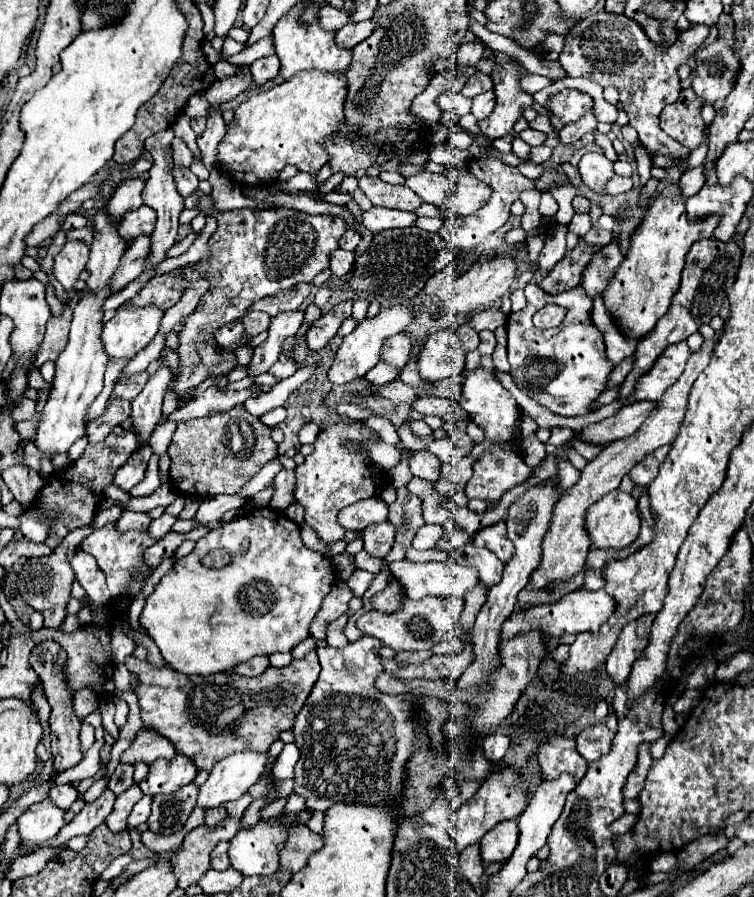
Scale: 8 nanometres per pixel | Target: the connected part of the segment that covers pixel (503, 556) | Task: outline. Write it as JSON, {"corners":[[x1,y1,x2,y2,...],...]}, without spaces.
{"corners":[[495,523,491,527,485,527,483,531,477,531,477,535,473,537,473,543,475,543,475,547,493,551,503,563,507,563,511,559,511,555,515,553,513,543,507,537,505,523]]}

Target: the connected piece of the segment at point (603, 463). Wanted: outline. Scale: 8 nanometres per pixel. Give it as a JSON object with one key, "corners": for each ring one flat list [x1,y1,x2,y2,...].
{"corners":[[721,331,715,333,715,337,711,341,705,341,701,351,693,353,685,365,685,371,683,375,677,379,677,383,673,383,661,397,661,401,657,403,655,411,647,417,647,421,629,437,625,439,619,439,607,447,603,447,603,451,587,463,587,467,581,471,581,479,571,487,567,489,561,499,555,503,553,507,553,515,551,515,551,523,549,523,549,529,543,537,543,543,541,543,541,563,537,565,537,569,531,573,531,579,529,579,529,589,545,589,545,587,551,587,555,585,557,581,569,581,573,579,585,565,585,557,589,553,589,547,591,547,591,541,587,539,587,533,585,533,585,511,597,503,599,499,603,499,609,491,617,489,621,479,631,471,631,467,635,467,635,463,639,463,643,457,647,457,651,451,655,451,657,447,661,445,667,445,667,443,673,443,673,439,677,437,679,433,679,427,683,423,683,417,685,417,685,411,687,411,687,395,689,395,689,389,693,385,693,381,699,377,699,373,707,367,709,363,709,355,711,355,711,347,715,343,715,339,719,339]]}

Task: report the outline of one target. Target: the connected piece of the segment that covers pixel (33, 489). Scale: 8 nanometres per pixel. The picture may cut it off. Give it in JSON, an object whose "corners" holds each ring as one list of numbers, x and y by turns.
{"corners":[[15,465,5,469,5,485,9,487,15,499,21,499,21,505,27,505,35,499,35,495,39,493,39,487,43,487,43,479,31,467]]}

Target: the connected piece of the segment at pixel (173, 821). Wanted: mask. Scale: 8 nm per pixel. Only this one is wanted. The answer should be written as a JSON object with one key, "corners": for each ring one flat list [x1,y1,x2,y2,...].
{"corners":[[189,783,189,785,181,787,179,793,171,795,173,799,155,797,151,815,147,819,149,831,153,831,157,835,171,835,171,833,183,829,187,817,191,815,193,807,195,807,197,791,199,789,193,783]]}

